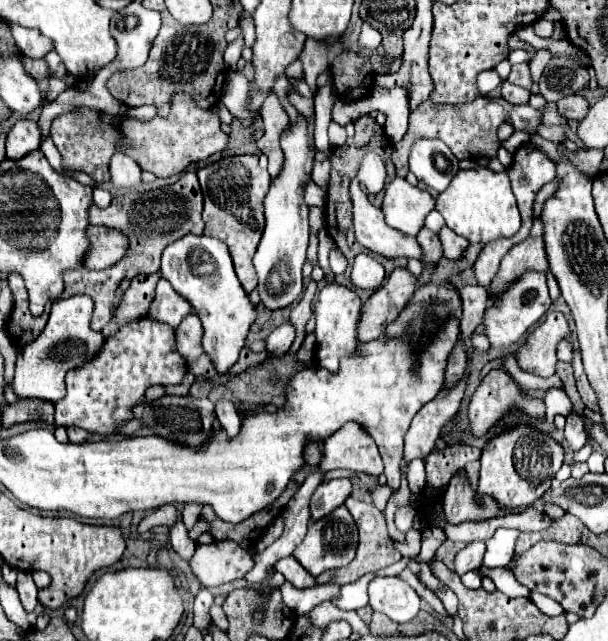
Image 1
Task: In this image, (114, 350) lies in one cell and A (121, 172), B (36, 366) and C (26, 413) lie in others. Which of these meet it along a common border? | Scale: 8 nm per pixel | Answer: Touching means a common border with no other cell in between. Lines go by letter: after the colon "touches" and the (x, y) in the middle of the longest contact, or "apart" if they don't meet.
A: apart
B: touches (78, 367)
C: touches (53, 414)

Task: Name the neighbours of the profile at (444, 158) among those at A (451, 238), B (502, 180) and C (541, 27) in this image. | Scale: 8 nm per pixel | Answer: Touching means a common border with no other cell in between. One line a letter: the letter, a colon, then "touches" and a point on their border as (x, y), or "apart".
A: apart
B: touches (450, 181)
C: apart

